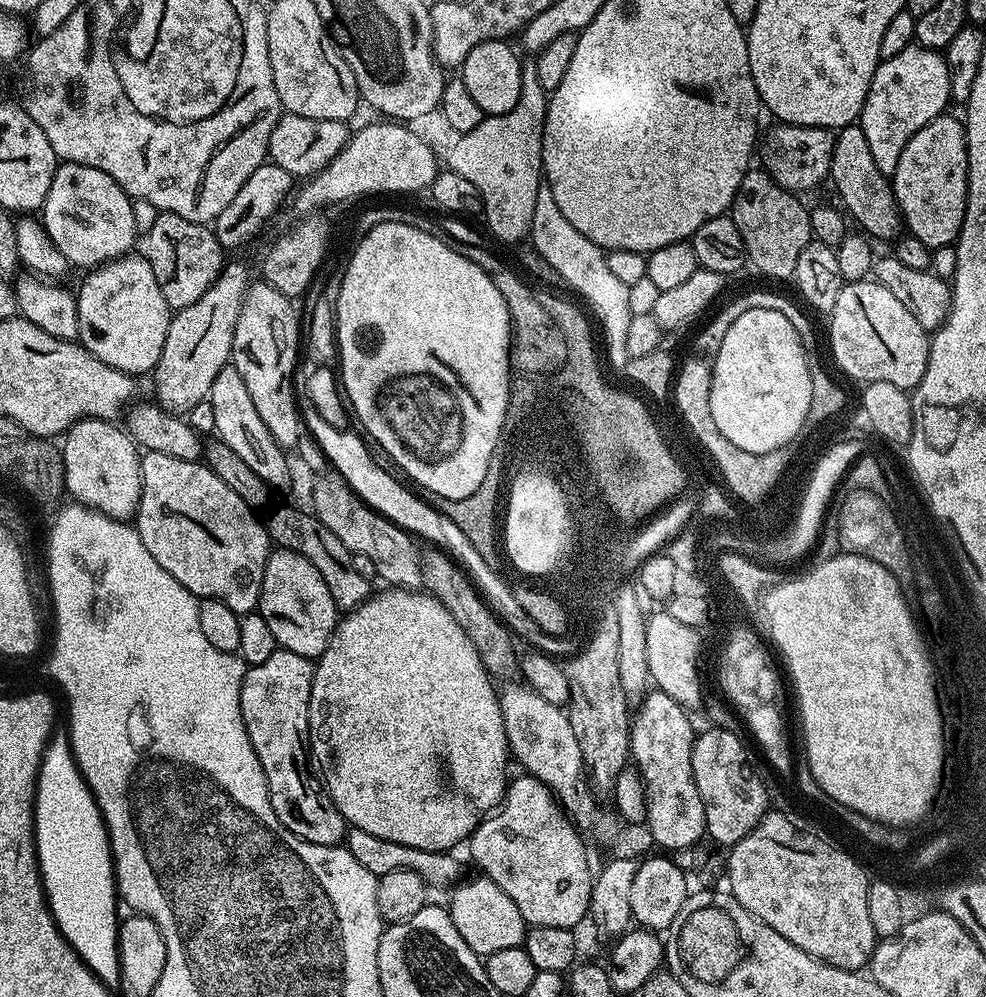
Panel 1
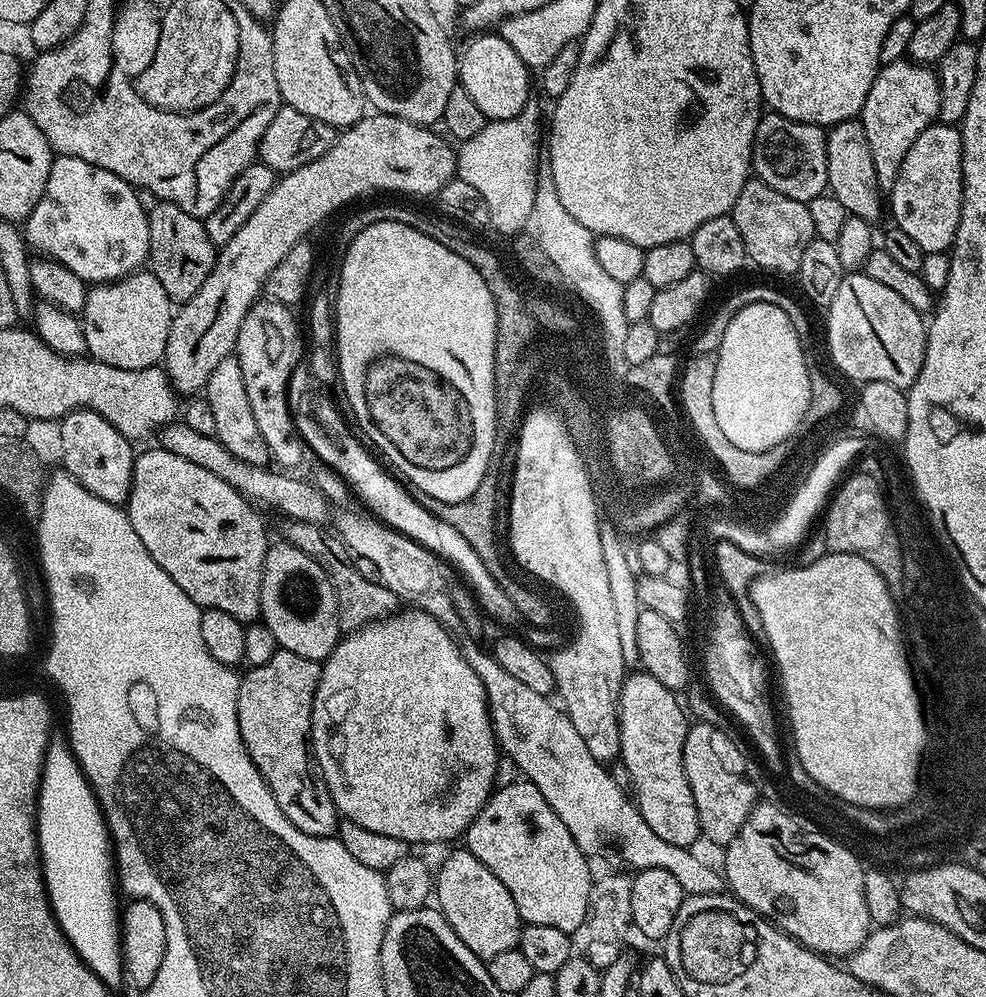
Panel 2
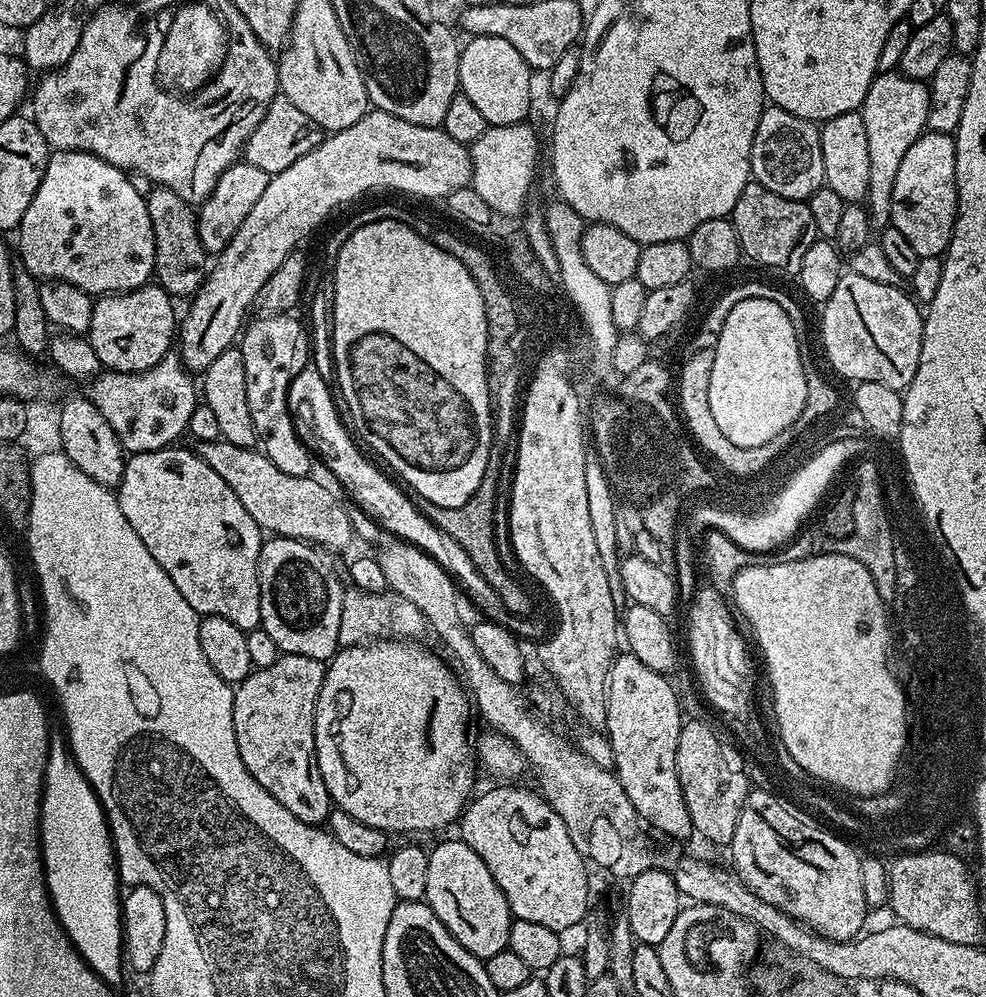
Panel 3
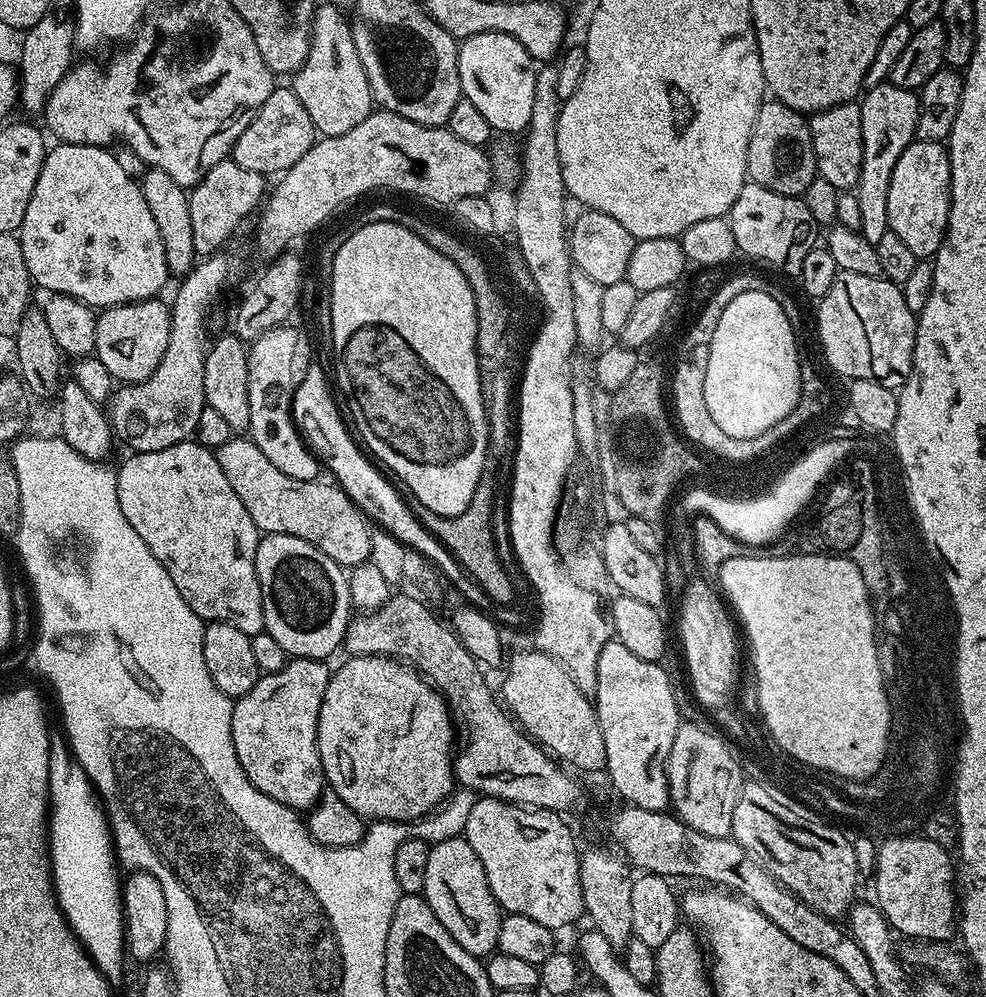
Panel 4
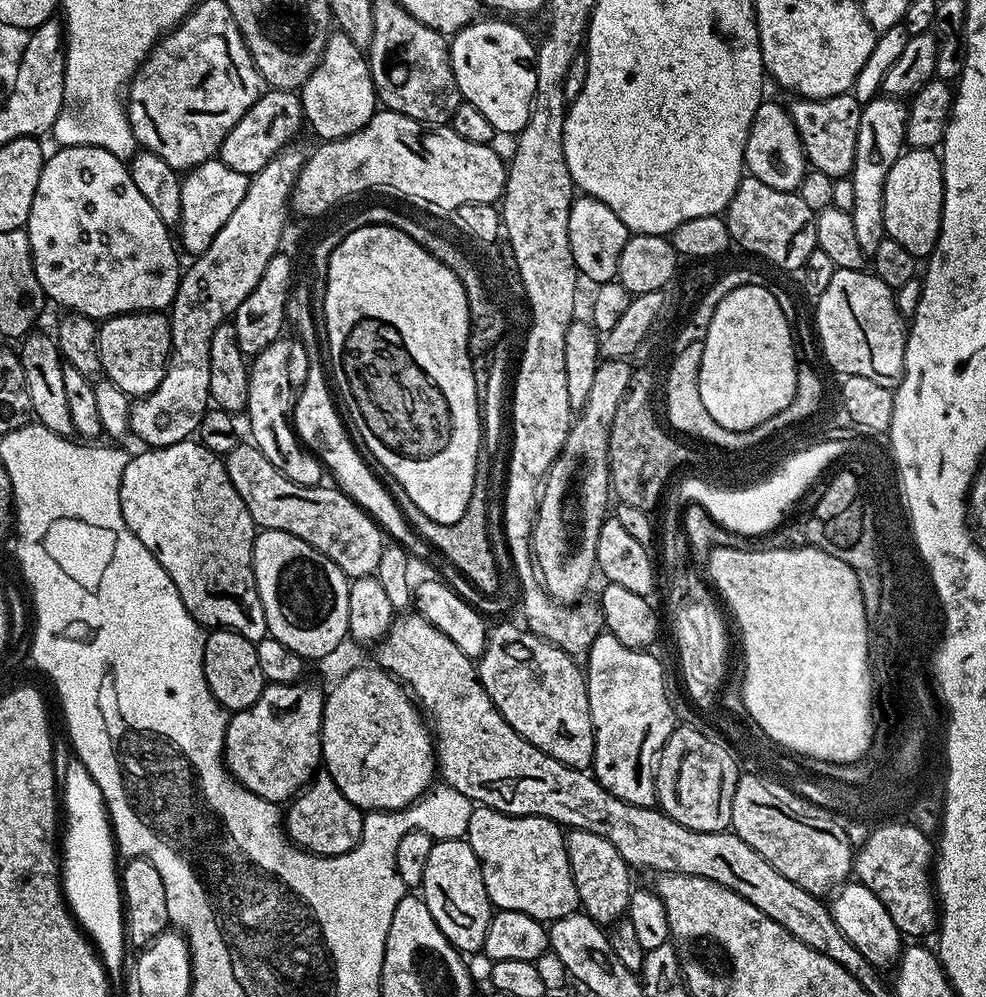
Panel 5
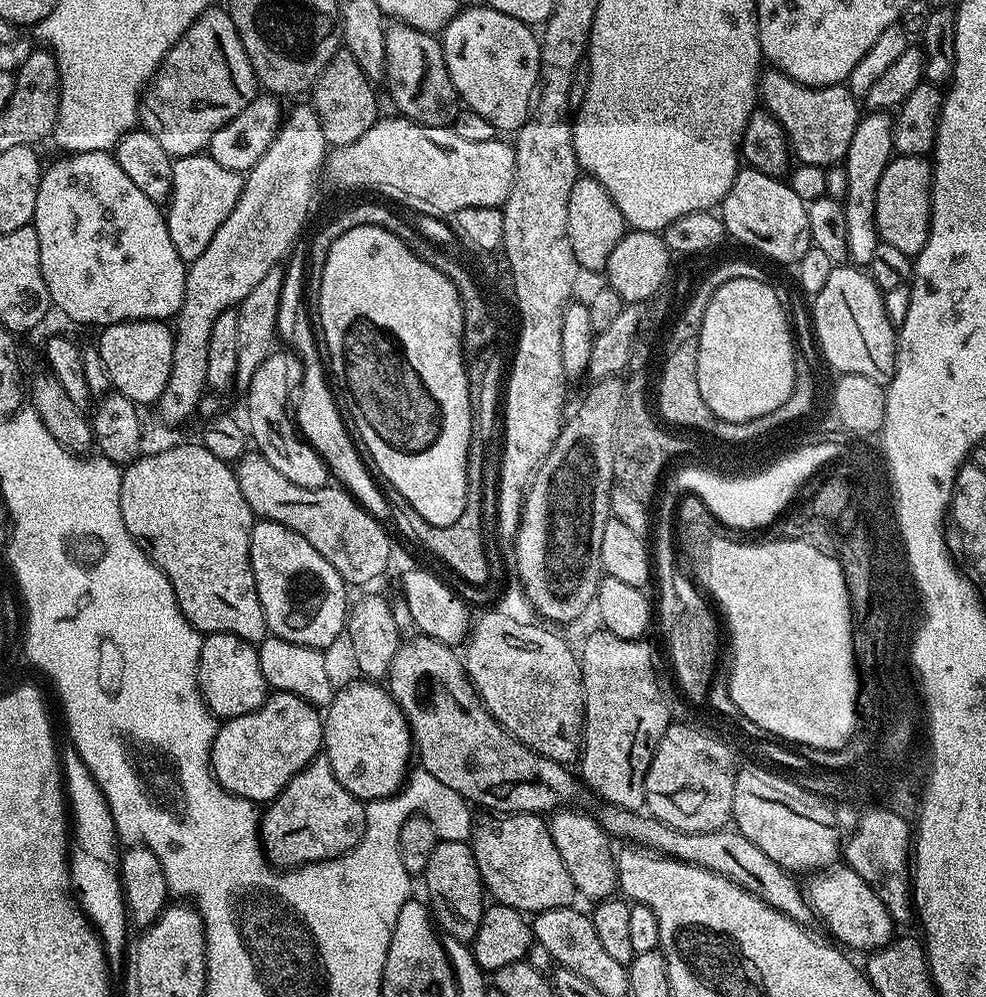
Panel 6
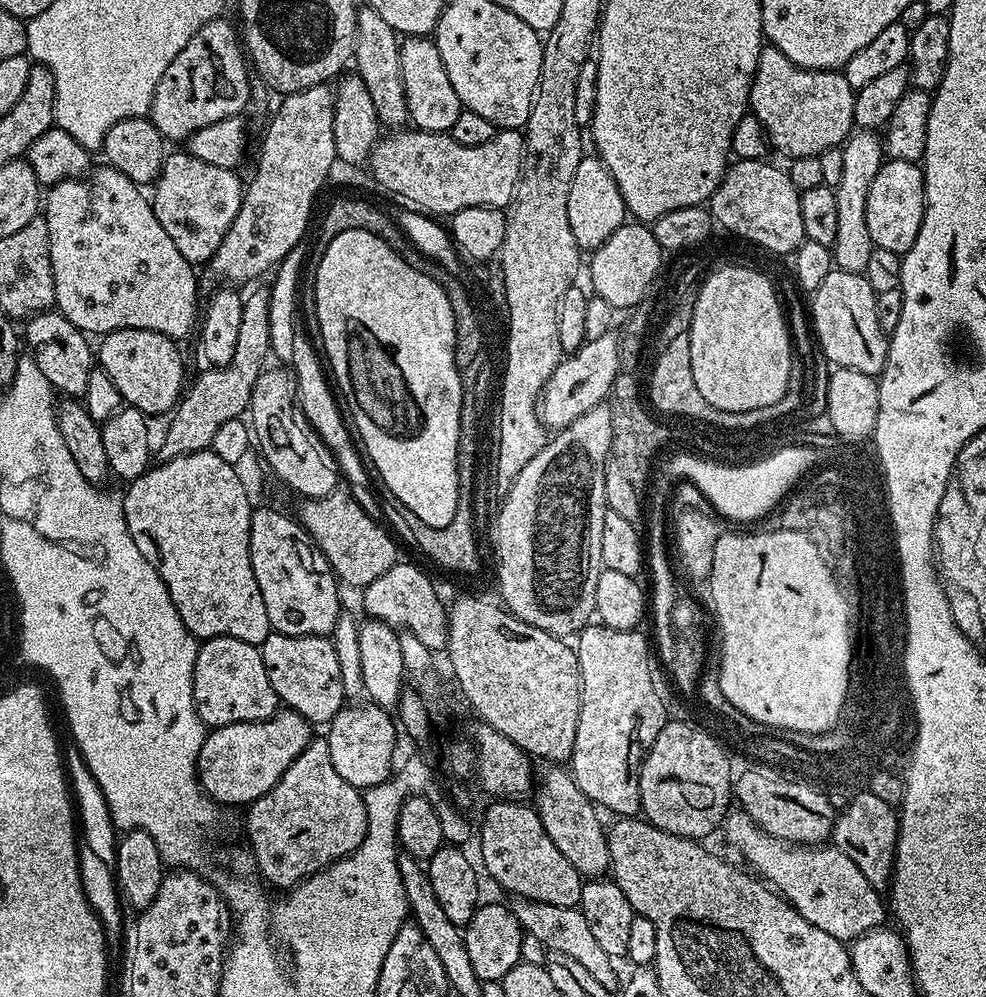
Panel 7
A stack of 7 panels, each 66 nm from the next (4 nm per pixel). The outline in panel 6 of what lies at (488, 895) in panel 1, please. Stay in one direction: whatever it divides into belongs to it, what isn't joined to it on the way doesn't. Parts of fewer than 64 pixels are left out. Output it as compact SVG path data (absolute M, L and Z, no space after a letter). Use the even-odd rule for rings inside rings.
M440 840L434 854L430 854L422 883L428 887L427 899L430 901L430 912L435 923L449 936L465 942L472 941L482 922L486 907L486 889L471 847L465 842Z

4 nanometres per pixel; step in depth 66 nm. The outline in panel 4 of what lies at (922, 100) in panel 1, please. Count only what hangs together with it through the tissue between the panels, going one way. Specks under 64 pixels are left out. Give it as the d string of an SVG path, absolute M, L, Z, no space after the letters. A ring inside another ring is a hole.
M885 82L867 89L859 101L862 114L862 170L856 183L858 206L862 206L862 226L859 231L866 242L877 244L882 234L889 232L886 198L890 194L890 178L902 150L916 139L916 123L920 113L920 97L911 88Z

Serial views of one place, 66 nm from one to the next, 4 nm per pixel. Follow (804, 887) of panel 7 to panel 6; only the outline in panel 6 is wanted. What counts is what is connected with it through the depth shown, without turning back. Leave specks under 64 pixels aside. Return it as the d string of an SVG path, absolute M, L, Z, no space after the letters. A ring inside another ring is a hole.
M833 866L817 871L806 883L806 895L812 911L817 917L824 919L826 927L832 931L831 939L847 946L857 948L863 954L871 954L877 948L885 948L892 943L894 921L886 906L874 894L874 890L864 879L847 866Z

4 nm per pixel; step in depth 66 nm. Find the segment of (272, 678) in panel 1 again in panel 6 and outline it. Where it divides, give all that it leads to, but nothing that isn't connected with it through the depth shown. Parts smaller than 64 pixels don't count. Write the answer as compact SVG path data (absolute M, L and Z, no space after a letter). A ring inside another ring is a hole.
M273 691L258 710L225 719L217 727L208 763L212 766L212 776L227 792L253 802L271 802L294 774L301 772L315 756L321 755L323 746L324 721L317 705L298 698L298 694Z

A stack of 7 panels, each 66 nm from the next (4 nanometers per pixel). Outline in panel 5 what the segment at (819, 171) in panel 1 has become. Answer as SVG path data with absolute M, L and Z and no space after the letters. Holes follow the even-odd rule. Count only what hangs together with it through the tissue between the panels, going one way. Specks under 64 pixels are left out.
M768 98L758 106L750 134L746 138L744 167L747 175L758 178L758 182L766 182L766 186L774 186L774 190L796 192L799 189L810 165L804 153L802 138L792 121L791 111L785 105L783 108Z

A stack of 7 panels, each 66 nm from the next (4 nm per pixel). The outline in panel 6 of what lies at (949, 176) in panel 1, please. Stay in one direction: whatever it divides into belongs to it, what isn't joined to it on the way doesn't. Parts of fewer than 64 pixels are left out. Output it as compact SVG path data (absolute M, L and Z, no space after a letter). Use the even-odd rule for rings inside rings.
M897 155L882 170L876 195L876 229L883 243L915 257L926 246L932 221L932 164L922 156Z

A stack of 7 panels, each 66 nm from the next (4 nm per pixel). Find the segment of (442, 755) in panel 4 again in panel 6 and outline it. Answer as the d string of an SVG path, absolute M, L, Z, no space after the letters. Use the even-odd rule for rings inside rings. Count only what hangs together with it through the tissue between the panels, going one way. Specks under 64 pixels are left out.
M356 678L353 684L346 685L341 692L339 689L333 695L332 702L327 705L322 719L324 721L323 755L327 756L330 762L334 778L342 782L342 786L346 786L350 794L367 802L393 796L400 790L410 771L408 759L413 759L414 745L412 731L408 729L404 711L396 705L387 687L367 678Z

